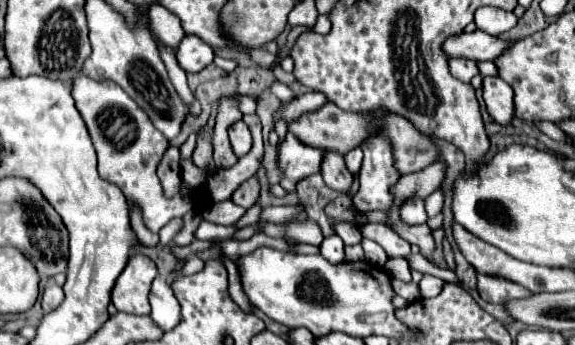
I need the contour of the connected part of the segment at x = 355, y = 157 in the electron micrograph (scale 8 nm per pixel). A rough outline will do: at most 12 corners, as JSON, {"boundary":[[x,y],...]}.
{"boundary":[[360,147],[345,154],[347,168],[358,175],[363,152]]}

